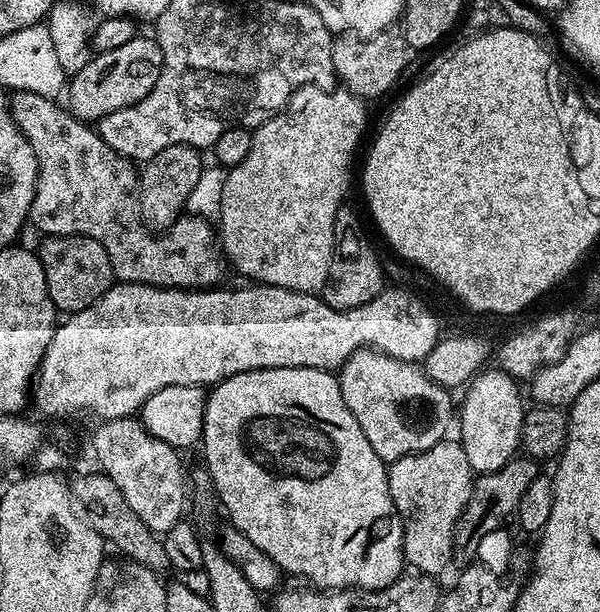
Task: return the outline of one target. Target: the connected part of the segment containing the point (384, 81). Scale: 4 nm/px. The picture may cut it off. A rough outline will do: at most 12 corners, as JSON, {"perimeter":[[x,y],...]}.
{"perimeter":[[401,32],[342,35],[335,78],[373,103],[402,77],[412,56]]}

